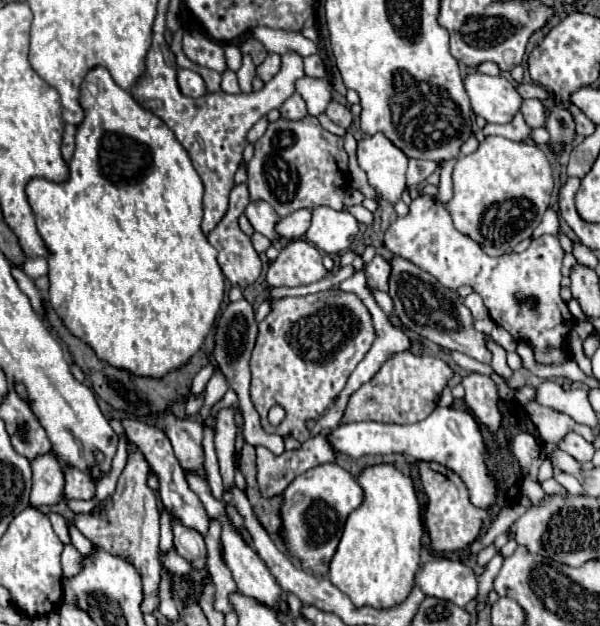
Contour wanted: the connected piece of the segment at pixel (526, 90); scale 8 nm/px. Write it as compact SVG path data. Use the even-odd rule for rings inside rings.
M521 83L521 85L517 85L517 93L519 93L523 99L527 99L527 97L537 97L537 99L549 97L549 93L547 93L543 87L535 85L535 83Z

